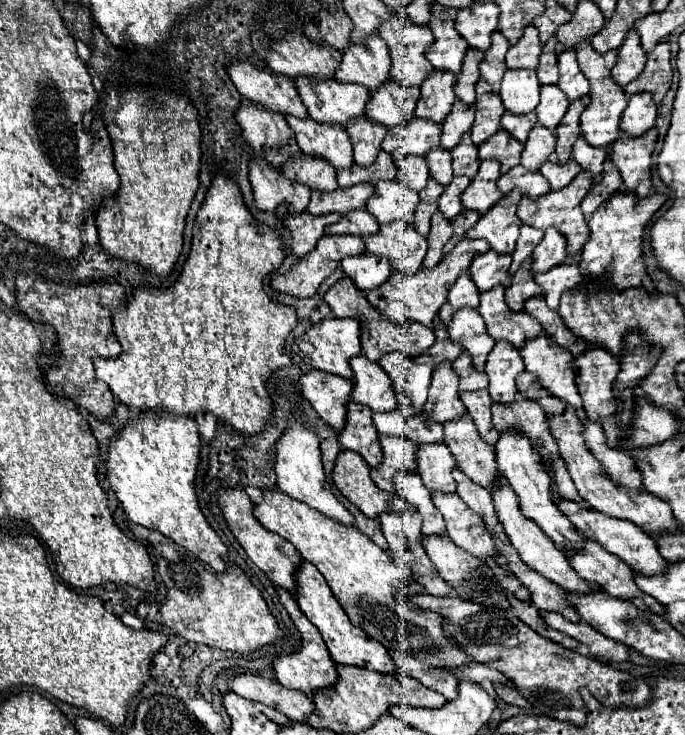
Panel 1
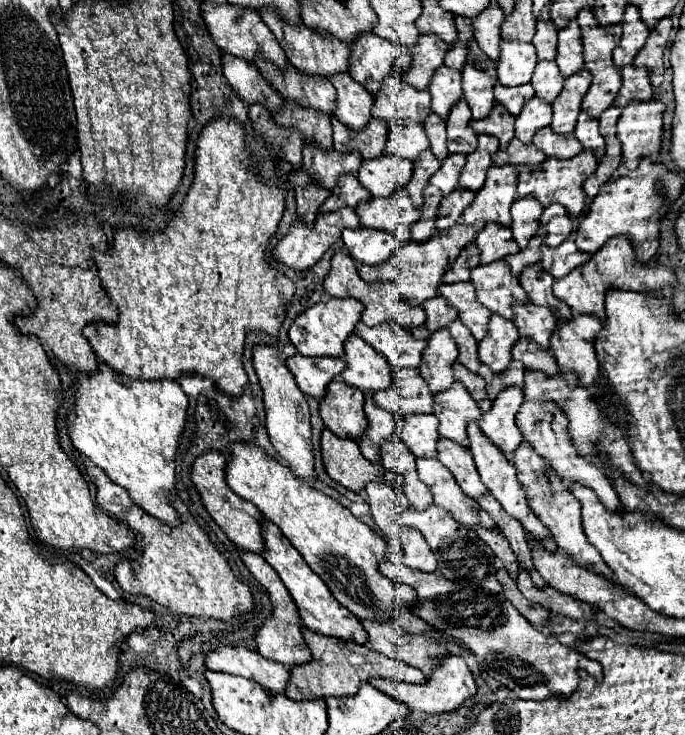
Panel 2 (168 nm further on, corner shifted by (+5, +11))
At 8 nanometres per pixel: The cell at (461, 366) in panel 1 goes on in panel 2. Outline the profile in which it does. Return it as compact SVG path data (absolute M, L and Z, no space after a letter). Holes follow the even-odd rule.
M453 321L453 325L449 325L449 331L453 335L453 339L457 341L459 347L459 361L471 369L477 371L479 369L479 357L477 357L477 341L475 337L469 333L469 329L465 329L465 325L461 325L461 321Z

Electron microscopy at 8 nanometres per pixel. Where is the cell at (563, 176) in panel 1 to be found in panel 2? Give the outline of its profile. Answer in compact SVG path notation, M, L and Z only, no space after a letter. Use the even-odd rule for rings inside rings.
M549 127L539 129L535 133L533 145L537 145L547 157L557 157L557 159L571 159L583 151L577 137L573 135L557 137L557 133L553 133Z

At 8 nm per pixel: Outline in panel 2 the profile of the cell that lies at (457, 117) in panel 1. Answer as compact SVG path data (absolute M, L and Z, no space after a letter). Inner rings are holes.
M441 65L441 69L437 69L437 73L433 75L429 93L431 93L431 109L445 119L449 115L449 109L463 97L461 71Z

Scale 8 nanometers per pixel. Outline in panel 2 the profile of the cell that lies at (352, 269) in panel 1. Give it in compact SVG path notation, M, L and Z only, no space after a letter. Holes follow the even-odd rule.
M365 227L343 229L343 241L351 257L365 265L379 265L397 247L401 247L401 241L397 241L393 233L381 233L379 229L365 229Z

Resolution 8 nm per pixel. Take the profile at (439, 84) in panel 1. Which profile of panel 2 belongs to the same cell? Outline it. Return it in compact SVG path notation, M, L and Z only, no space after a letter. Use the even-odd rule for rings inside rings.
M423 33L417 39L417 45L413 47L411 65L405 71L405 81L413 85L415 89L425 91L429 87L429 81L437 67L443 65L443 57L447 53L445 41L441 37L433 37L433 33Z

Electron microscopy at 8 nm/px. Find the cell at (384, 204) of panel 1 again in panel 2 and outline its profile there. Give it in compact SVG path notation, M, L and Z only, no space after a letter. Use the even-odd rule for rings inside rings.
M375 157L361 163L357 171L357 179L363 187L371 191L373 197L389 197L397 187L405 185L411 179L413 161L405 161L405 157Z

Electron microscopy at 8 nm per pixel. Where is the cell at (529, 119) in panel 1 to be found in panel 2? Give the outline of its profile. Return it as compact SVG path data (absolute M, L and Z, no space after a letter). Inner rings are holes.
M499 81L495 85L495 99L499 103L503 103L509 109L511 115L519 115L525 101L529 101L533 95L535 93L533 93L531 85L519 85L519 87L513 87L513 89L505 89L505 85L501 85Z

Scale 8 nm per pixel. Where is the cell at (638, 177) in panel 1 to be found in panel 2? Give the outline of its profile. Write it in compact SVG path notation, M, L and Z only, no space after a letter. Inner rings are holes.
M629 101L617 121L617 137L623 145L627 169L637 169L641 159L657 159L663 139L665 105L651 101Z

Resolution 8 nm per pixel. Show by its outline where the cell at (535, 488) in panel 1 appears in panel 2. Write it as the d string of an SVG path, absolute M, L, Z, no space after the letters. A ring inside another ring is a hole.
M513 387L513 389L503 389L495 401L489 413L485 413L479 421L479 427L483 433L509 457L519 443L523 441L521 431L515 425L515 413L523 403L523 391Z

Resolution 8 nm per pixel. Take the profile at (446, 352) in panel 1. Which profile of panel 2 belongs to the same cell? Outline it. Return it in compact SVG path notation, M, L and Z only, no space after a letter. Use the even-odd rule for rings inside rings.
M441 295L425 301L425 305L421 305L421 307L427 313L425 327L429 333L433 333L441 327L447 327L449 323L453 323L457 319L457 309L451 309L451 305L447 305L445 297L441 297Z

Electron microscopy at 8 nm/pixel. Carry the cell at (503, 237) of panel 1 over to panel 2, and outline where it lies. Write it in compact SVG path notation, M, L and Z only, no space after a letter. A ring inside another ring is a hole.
M491 165L485 185L475 193L473 205L465 209L465 223L473 225L477 219L497 221L511 225L511 203L517 197L517 167L515 165Z

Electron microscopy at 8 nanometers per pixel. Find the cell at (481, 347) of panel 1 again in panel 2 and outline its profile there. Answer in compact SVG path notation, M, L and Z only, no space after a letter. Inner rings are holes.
M469 281L453 283L453 285L441 283L439 295L443 295L449 301L449 305L453 305L459 311L459 319L469 327L473 337L477 341L481 341L487 333L487 321L489 321L491 313L477 301L473 283L469 283Z

